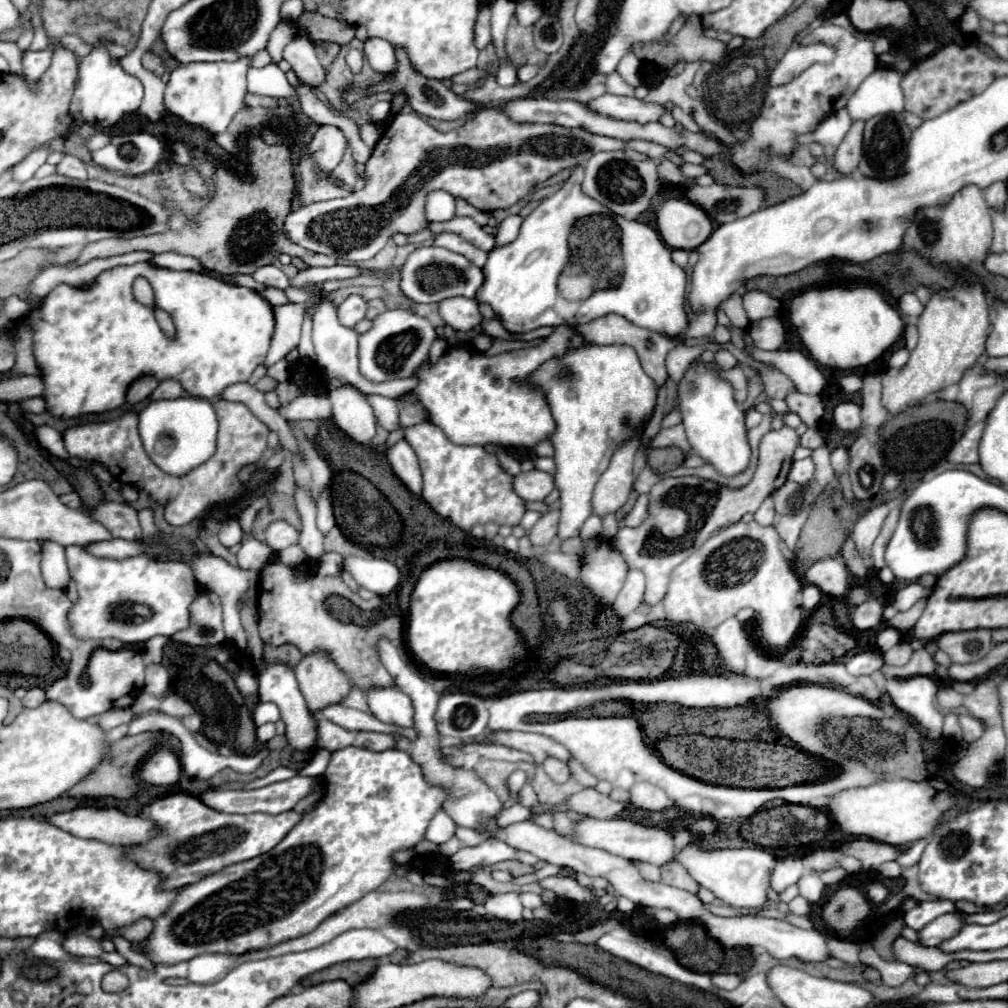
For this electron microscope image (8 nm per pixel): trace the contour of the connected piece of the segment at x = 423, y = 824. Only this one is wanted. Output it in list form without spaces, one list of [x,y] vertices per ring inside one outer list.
[[[344,747],[344,749],[338,749],[338,751],[332,751],[330,753],[330,761],[328,761],[328,767],[322,775],[322,781],[326,785],[324,789],[324,797],[320,799],[320,803],[302,815],[300,823],[296,823],[290,833],[268,853],[264,855],[258,855],[256,859],[248,859],[248,861],[242,861],[242,863],[234,863],[234,865],[228,865],[224,867],[222,871],[218,871],[216,875],[208,875],[204,879],[200,879],[198,883],[192,883],[192,885],[186,885],[182,887],[170,909],[164,911],[162,915],[158,915],[152,923],[152,931],[150,935],[140,941],[140,947],[142,947],[142,953],[156,965],[176,965],[176,963],[182,963],[182,961],[190,961],[202,953],[228,953],[228,955],[244,955],[244,953],[252,953],[252,951],[260,951],[260,949],[270,949],[270,947],[276,947],[288,939],[296,939],[300,935],[306,935],[310,933],[312,929],[316,929],[328,915],[334,915],[336,911],[360,901],[366,893],[370,891],[376,891],[396,869],[396,861],[394,861],[394,853],[396,851],[406,851],[406,849],[414,849],[426,835],[426,829],[432,821],[432,817],[442,811],[444,807],[444,801],[450,797],[450,789],[448,787],[442,787],[442,785],[430,785],[426,781],[426,775],[422,771],[422,767],[404,751],[398,751],[398,749],[386,749],[386,751],[370,751],[370,749],[360,749],[360,747]]]

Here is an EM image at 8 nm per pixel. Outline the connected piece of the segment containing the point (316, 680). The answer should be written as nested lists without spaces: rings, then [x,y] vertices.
[[[324,653],[304,655],[296,667],[300,691],[312,713],[342,703],[350,691],[350,679]]]

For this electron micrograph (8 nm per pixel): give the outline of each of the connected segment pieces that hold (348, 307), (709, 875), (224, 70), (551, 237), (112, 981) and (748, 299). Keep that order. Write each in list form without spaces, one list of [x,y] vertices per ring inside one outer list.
[[[350,295],[342,305],[340,305],[340,323],[344,327],[354,327],[358,321],[366,317],[368,303],[360,295]]]
[[[688,843],[678,855],[674,855],[678,863],[682,863],[690,875],[706,889],[710,889],[718,899],[732,907],[744,909],[762,909],[768,903],[766,891],[770,885],[772,871],[776,867],[776,859],[764,849],[716,849],[704,851],[696,843]]]
[[[244,55],[236,61],[218,61],[218,63],[188,63],[182,69],[170,73],[170,81],[164,91],[166,109],[186,121],[206,129],[210,135],[226,133],[234,115],[246,105],[246,73],[250,69],[250,55]]]
[[[576,165],[570,179],[550,197],[546,197],[522,223],[520,235],[506,247],[492,249],[488,261],[482,267],[484,285],[478,291],[478,301],[492,305],[496,317],[508,331],[532,331],[544,325],[562,325],[566,323],[556,311],[554,303],[558,299],[558,277],[568,265],[570,243],[568,237],[580,217],[604,215],[606,207],[588,199],[580,191],[584,179],[584,167]]]
[[[110,971],[110,973],[102,979],[102,989],[104,989],[104,991],[122,991],[122,989],[126,989],[126,985],[128,985],[128,979],[126,979],[126,975],[120,973],[120,971]]]
[[[746,291],[744,293],[744,311],[752,321],[774,317],[780,311],[780,301],[770,297],[764,291]]]

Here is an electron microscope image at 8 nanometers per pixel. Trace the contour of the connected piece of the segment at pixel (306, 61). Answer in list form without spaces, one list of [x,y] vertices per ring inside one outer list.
[[[306,35],[294,37],[284,47],[284,59],[290,63],[292,71],[302,83],[312,87],[320,87],[322,83],[326,83],[326,71],[322,69],[316,51],[312,47],[312,41]]]

